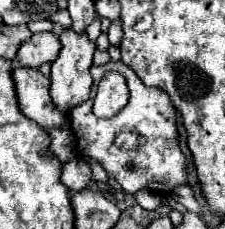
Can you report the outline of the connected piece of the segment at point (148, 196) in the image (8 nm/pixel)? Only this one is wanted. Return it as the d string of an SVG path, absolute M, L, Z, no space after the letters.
M150 189L138 191L138 193L134 195L134 199L136 199L136 203L138 203L140 207L144 207L144 209L156 209L156 207L162 205L160 197L158 197L156 193L150 193Z

